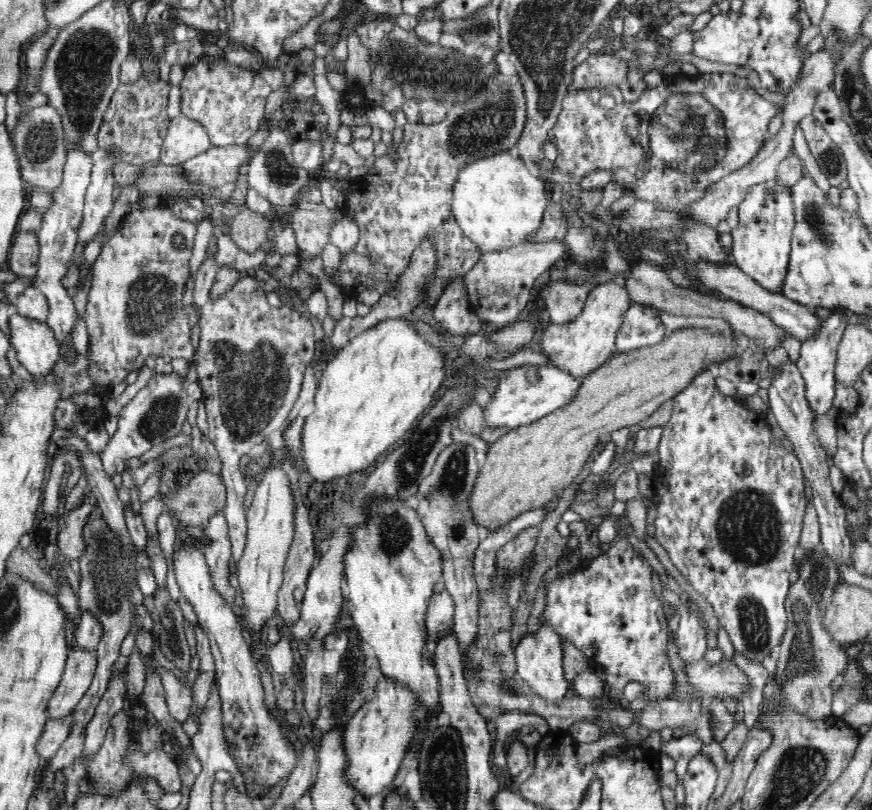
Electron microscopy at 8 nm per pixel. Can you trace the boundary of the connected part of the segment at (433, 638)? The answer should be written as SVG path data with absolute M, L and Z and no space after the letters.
M444 589L440 593L433 593L430 596L430 602L428 604L428 612L426 612L426 627L427 627L427 639L428 646L432 649L432 663L433 662L433 645L435 642L444 638L444 636L450 636L452 631L454 631L453 616L455 611L455 602L452 595Z

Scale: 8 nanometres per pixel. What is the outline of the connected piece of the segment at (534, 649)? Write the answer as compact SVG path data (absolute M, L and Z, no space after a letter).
M541 623L540 628L534 634L526 632L514 650L520 677L532 687L532 690L536 691L536 694L550 703L562 700L571 693L570 682L564 678L563 650L560 639L550 626Z

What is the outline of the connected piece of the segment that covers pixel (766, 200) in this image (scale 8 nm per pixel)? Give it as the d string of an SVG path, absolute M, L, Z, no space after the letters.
M775 178L754 184L748 188L742 202L738 204L738 216L739 224L731 232L733 246L729 254L732 262L750 278L758 281L762 288L782 294L780 290L784 286L784 278L788 270L795 225L795 212L790 190L782 188Z

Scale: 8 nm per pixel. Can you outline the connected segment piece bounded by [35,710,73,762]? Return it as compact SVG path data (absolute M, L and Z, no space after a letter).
M73 710L72 714L68 714L64 718L47 718L35 748L43 762L48 762L58 752L58 748L64 744L70 734L72 723Z

